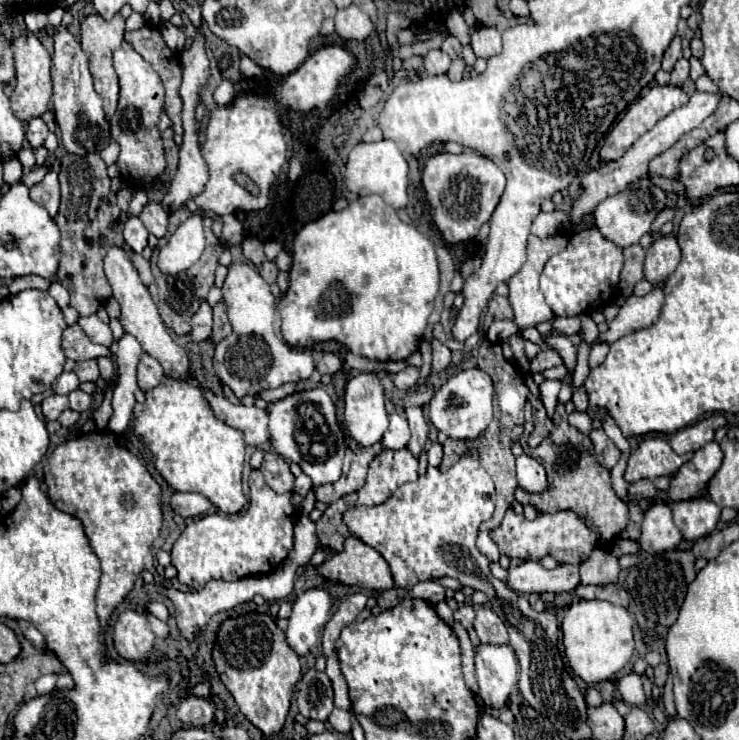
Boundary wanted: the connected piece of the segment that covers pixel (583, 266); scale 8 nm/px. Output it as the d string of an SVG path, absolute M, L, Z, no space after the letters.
M586 228L576 232L572 242L546 262L540 276L540 290L556 316L578 316L588 310L604 308L616 296L622 264L622 250L610 240L604 240L596 228Z

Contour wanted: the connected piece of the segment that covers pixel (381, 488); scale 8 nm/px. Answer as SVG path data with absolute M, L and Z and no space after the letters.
M408 448L402 450L382 450L380 456L376 456L376 460L372 460L370 468L368 468L368 478L362 490L346 495L352 496L352 504L348 508L358 505L378 505L384 500L388 500L388 496L402 484L406 482L414 482L418 478L418 460L412 456L412 452Z

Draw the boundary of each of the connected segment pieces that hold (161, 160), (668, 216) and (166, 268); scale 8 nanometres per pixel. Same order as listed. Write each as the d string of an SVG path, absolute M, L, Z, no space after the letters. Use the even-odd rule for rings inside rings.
M122 42L122 46L114 52L114 70L120 78L118 110L110 120L110 136L120 146L116 166L126 184L148 184L166 170L166 158L158 130L158 116L164 108L164 86L154 68L128 42Z
M664 208L664 210L654 218L654 222L652 222L652 232L660 232L660 226L662 226L664 222L672 220L674 214L676 214L676 208Z
M192 214L180 228L170 236L168 244L160 250L158 268L164 274L178 274L202 256L204 250L204 230L202 230L202 216Z

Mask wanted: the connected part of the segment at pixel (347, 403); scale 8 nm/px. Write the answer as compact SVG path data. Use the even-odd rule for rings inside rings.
M362 372L348 380L344 394L344 424L360 446L372 446L382 440L388 428L384 402L384 386L376 374Z

